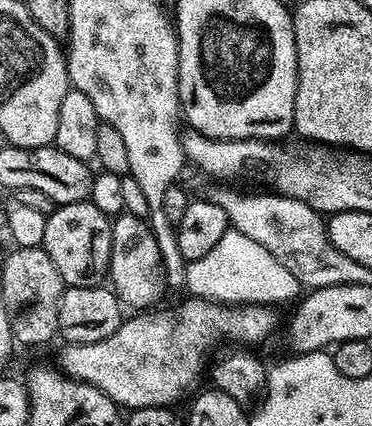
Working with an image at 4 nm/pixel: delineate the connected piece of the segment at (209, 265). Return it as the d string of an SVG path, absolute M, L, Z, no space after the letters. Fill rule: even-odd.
M233 228L205 257L185 265L184 286L195 299L211 300L226 306L277 306L292 299L295 301L302 292L301 284L286 266L264 246Z

